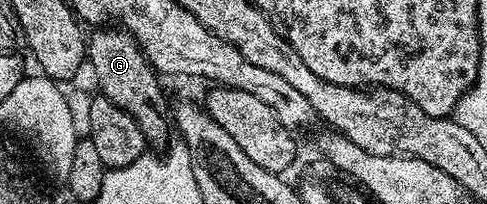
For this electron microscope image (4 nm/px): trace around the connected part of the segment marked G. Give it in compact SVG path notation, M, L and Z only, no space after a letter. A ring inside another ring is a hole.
M106 24L98 29L102 28L103 30L96 31L94 35L91 33L88 38L88 66L94 69L94 78L98 81L99 88L102 89L99 90L101 97L112 100L112 104L124 108L131 114L140 124L140 132L144 132L146 141L151 147L162 145L165 147L172 138L170 135L170 130L172 134L172 106L166 103L166 94L162 91L161 84L158 83L159 75L129 31L114 24Z

